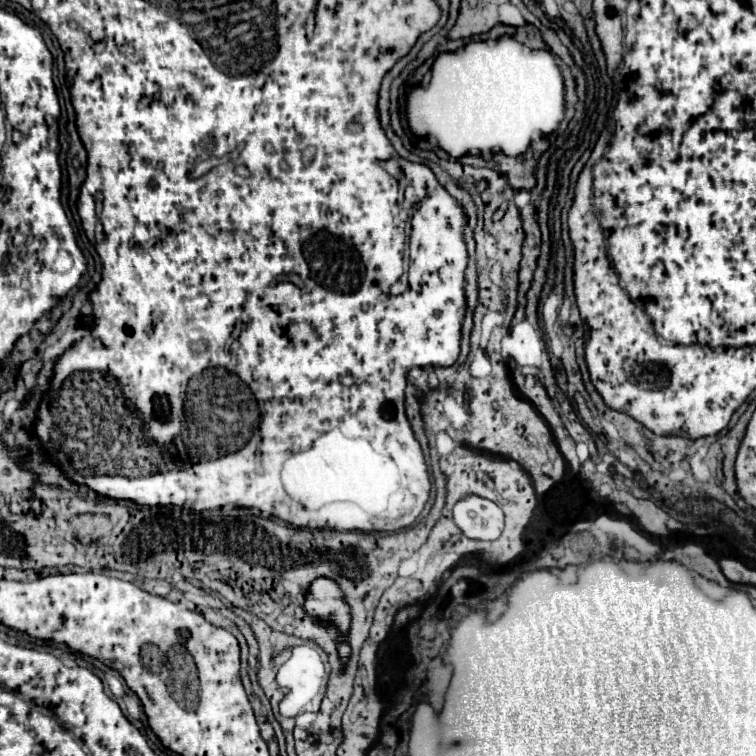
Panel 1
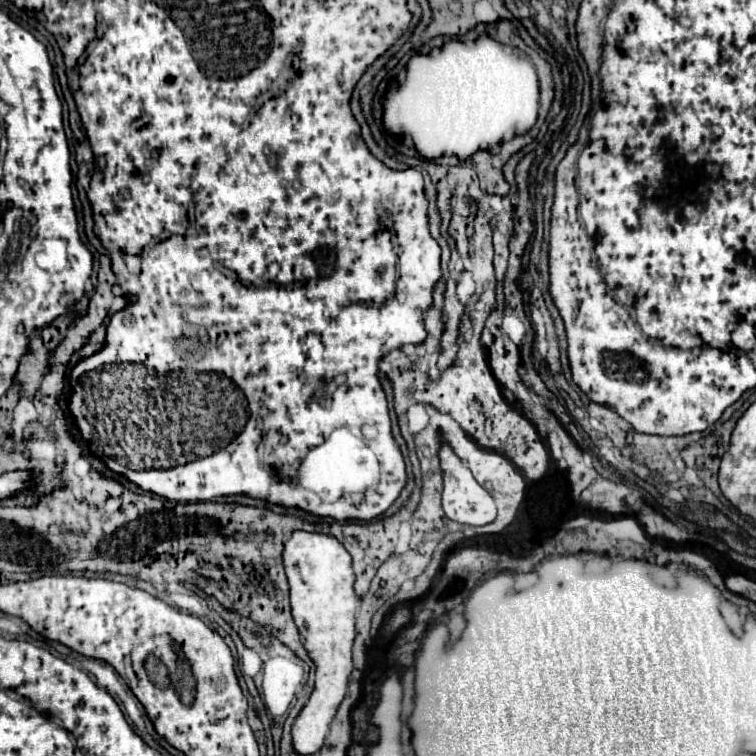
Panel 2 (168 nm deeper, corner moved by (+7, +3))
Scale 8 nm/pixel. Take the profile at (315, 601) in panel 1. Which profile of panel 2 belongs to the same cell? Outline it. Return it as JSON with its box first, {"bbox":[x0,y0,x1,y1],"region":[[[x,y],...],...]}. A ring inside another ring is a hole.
{"bbox":[283,531,357,753],"region":[[[295,531],[285,543],[283,565],[291,587],[291,609],[295,625],[305,639],[305,649],[317,665],[315,689],[293,725],[293,747],[297,753],[317,753],[329,731],[329,723],[347,693],[347,679],[353,669],[351,647],[355,639],[357,597],[353,593],[351,555],[331,535]]]}

